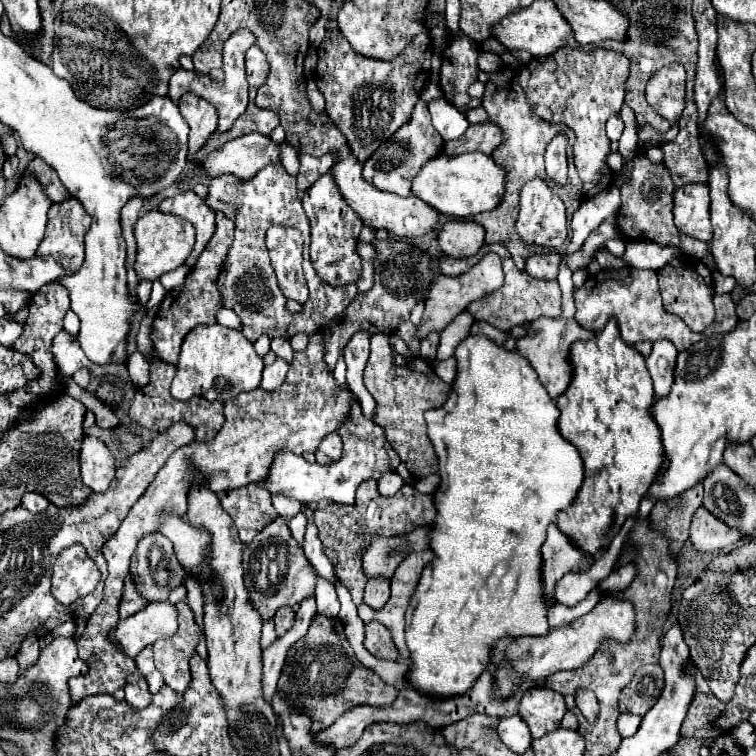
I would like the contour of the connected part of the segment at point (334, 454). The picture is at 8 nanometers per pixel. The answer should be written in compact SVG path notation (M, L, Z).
M337 433L327 435L327 437L321 441L319 449L315 451L315 457L317 457L317 463L319 463L319 465L335 463L335 461L339 461L341 455L343 455L343 441L341 441L341 437L339 437Z

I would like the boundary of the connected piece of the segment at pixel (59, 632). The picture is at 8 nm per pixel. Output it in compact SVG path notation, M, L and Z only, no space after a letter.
M69 620L59 625L59 627L56 627L53 631L51 631L51 634L54 638L56 638L57 636L72 638L75 635L76 629L77 629L77 626L75 622L72 620Z

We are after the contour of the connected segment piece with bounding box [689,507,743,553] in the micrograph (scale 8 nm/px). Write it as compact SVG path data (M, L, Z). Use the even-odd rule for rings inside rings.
M699 507L691 521L691 543L697 551L717 553L719 549L725 549L733 543L737 543L743 535L737 529L731 529L723 525L715 515L707 513L705 507Z

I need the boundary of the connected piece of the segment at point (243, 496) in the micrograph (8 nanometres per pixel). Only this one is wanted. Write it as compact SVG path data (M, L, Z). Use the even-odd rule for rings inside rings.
M257 483L221 491L219 499L223 509L233 517L243 543L251 543L253 537L277 517L271 505L271 493L267 493L267 489L259 489Z

